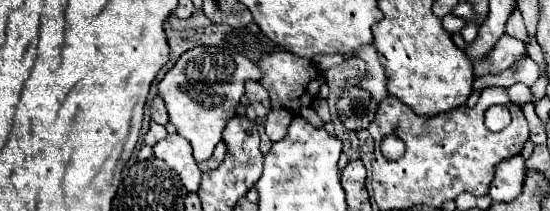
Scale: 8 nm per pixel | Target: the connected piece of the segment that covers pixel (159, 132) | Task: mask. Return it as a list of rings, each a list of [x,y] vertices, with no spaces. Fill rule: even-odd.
[[[150,121],[150,129],[148,129],[148,133],[144,135],[144,143],[146,145],[156,145],[160,139],[164,139],[168,133],[166,133],[166,129],[162,127],[162,125],[158,125],[158,123],[154,123],[154,121]]]

